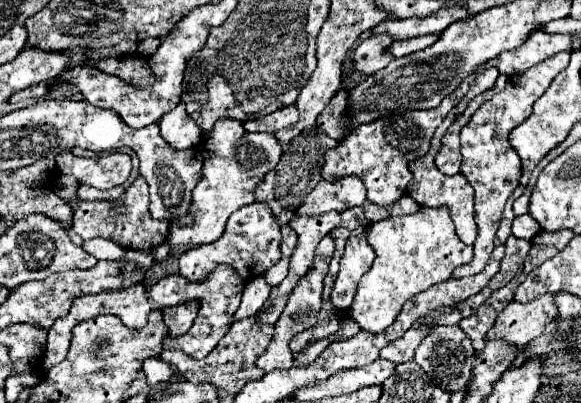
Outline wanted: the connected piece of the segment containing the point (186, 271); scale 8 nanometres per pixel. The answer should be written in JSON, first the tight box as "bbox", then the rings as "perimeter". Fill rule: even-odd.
{"bbox":[180,201,280,283],"perimeter":[[[254,201],[248,207],[232,213],[226,225],[226,233],[216,243],[206,243],[204,247],[192,247],[180,255],[180,275],[192,283],[202,283],[218,265],[230,265],[240,279],[250,281],[266,273],[268,267],[280,261],[280,223],[276,215],[264,201]]]}

